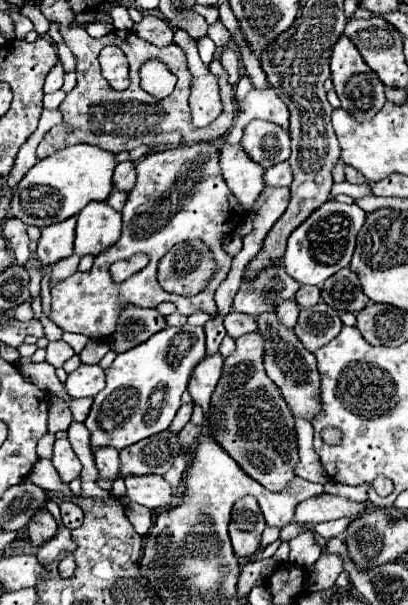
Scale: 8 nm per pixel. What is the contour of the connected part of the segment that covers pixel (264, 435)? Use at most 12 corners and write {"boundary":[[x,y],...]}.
{"boundary":[[258,331],[236,341],[209,428],[281,492],[299,462],[295,418],[265,374]]}

